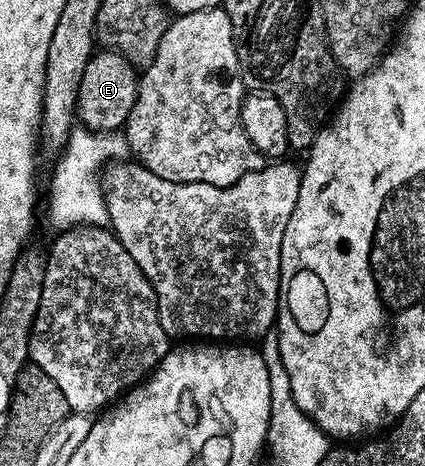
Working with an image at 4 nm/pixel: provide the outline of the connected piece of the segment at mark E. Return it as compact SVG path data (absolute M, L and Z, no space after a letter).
M106 49L96 50L81 76L81 89L77 93L75 106L78 122L89 131L118 132L127 122L133 109L133 101L137 101L139 76L137 68L121 53Z

